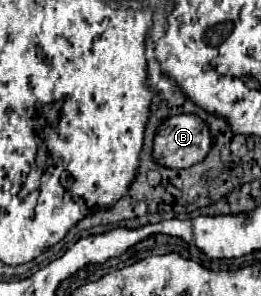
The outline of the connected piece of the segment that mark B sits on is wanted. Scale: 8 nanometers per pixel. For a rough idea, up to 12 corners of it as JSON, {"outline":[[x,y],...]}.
{"outline":[[195,115],[165,119],[153,161],[185,169],[207,157],[211,133]]}

